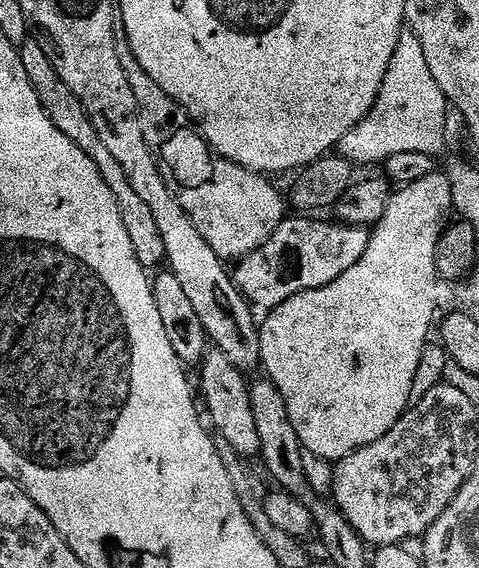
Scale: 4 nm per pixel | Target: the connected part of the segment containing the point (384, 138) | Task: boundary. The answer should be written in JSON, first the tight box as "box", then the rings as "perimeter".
{"box":[339,29,451,165],"perimeter":[[[412,29],[402,30],[393,61],[383,77],[375,105],[355,129],[341,138],[339,154],[354,165],[360,163],[384,164],[395,153],[427,153],[441,157],[445,151],[445,130],[449,127],[451,104],[443,89],[431,77],[423,45]]]}

